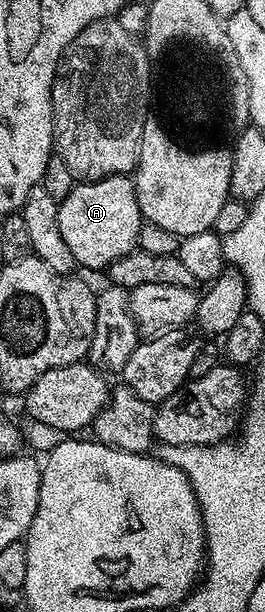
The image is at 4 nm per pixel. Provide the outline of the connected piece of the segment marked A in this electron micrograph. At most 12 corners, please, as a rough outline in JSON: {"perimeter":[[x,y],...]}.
{"perimeter":[[131,176],[78,183],[58,228],[77,266],[107,270],[137,248]]}

